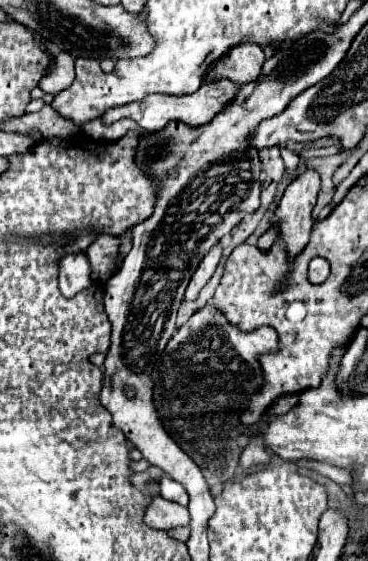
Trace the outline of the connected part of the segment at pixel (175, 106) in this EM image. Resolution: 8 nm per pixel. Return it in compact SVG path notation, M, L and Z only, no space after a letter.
M219 80L219 82L203 82L203 86L199 88L199 92L189 94L189 96L161 96L161 94L153 94L147 96L141 102L133 102L121 108L111 108L105 112L105 116L101 118L105 124L113 124L121 118L131 118L139 124L141 130L149 130L149 132L159 132L163 128L167 128L169 122L183 122L191 128L195 126L203 126L209 124L219 112L223 112L227 108L227 104L231 104L235 100L235 94L239 92L239 86L229 82L229 80Z

